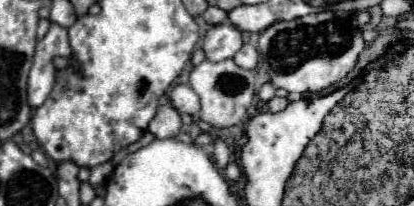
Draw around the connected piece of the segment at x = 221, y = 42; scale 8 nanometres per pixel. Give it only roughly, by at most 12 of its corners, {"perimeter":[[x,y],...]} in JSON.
{"perimeter":[[233,25],[211,27],[203,37],[205,59],[231,59],[243,45]]}

